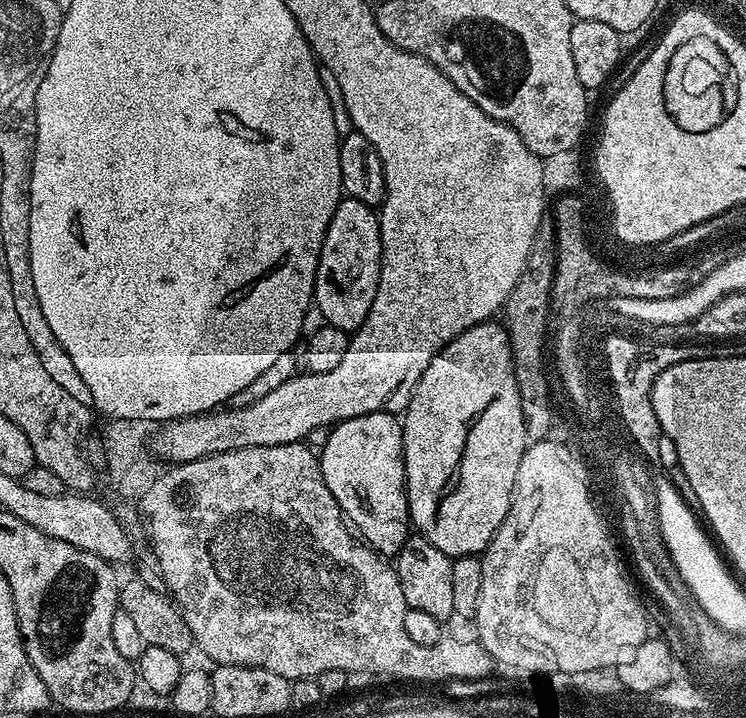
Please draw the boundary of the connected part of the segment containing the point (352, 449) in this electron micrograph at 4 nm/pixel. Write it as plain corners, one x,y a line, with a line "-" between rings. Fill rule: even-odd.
375,412
341,420
331,429
318,455
324,485
328,487
330,494
334,494
349,525
359,533
365,544
381,556
395,557
410,535
408,491
404,481
404,426
401,417
391,412

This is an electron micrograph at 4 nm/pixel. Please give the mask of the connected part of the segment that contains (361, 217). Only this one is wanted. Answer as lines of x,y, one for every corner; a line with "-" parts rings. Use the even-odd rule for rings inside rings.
341,199
334,218
330,218
316,271
314,308
320,311
324,319
321,321
327,327
351,334
362,326
366,314
370,314
370,306
374,306
374,294
378,294
381,258
380,218
373,205

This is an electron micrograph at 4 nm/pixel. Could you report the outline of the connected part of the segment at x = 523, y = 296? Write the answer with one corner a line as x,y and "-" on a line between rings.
548,222
541,223
522,278
518,278
502,309
502,323
508,329
508,341
512,347
512,365
518,386
518,398
522,402
522,418
526,422
528,439
532,442
544,440
544,432
548,432
548,392
544,392
544,372
540,372
540,337
544,326
545,304
550,301
552,280
555,278
555,239
555,227

